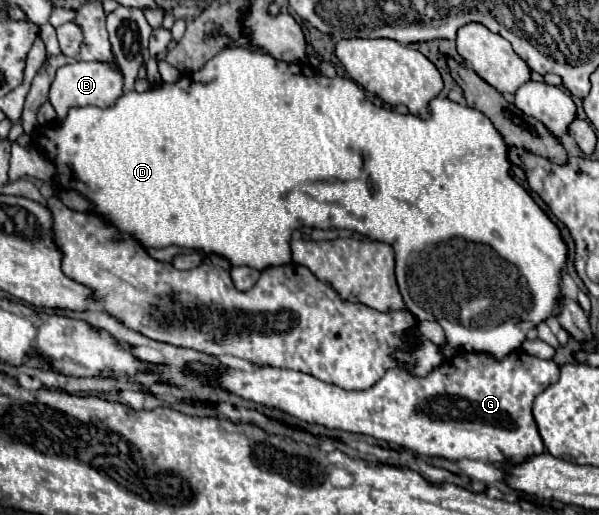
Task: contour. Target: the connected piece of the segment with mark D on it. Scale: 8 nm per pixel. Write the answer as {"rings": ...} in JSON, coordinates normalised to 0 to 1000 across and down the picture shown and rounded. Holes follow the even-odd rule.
{"rings":[[[374,93],[367,105],[347,117],[334,140],[321,144],[314,159],[307,159],[304,148],[294,163],[267,163],[237,183],[224,175],[210,179],[194,194],[187,210],[177,214],[160,206],[120,210],[107,237],[73,245],[63,256],[67,268],[63,272],[57,268],[57,276],[93,318],[97,326],[93,350],[100,355],[100,365],[140,377],[160,400],[164,416],[177,419],[177,427],[184,427],[204,450],[220,454],[240,478],[274,482],[290,474],[304,482],[327,482],[374,497],[384,505],[387,517],[421,517],[427,524],[441,524],[447,517],[467,517],[486,509],[482,470],[487,447],[506,437],[541,447],[548,443],[588,447],[621,466],[644,470],[658,482],[661,493],[661,544],[678,598],[684,598],[684,606],[701,625],[728,621],[741,637],[745,668],[735,672],[741,695],[755,695],[755,687],[765,687],[768,680],[841,695],[841,687],[851,687],[855,680],[865,680],[871,672],[881,641],[915,621],[935,594],[938,571],[935,544],[948,509],[948,478],[938,466],[932,439],[908,416],[908,408],[888,388],[888,381],[851,342],[855,318],[848,309],[848,283],[835,256],[821,245],[821,237],[815,237],[815,229],[801,221],[801,214],[788,214],[781,206],[768,206],[748,190],[731,186],[718,198],[718,217],[721,225],[715,233],[701,233],[698,225],[688,221],[661,221],[654,210],[624,206],[618,190],[608,183],[608,175],[581,151],[564,148],[544,151],[534,148],[518,128],[511,148],[501,124],[477,124],[457,117],[447,105],[431,105],[407,93]],[[327,148],[337,148],[337,159],[327,159]],[[795,474],[815,474],[821,485],[835,493],[815,493],[808,478]]]}

